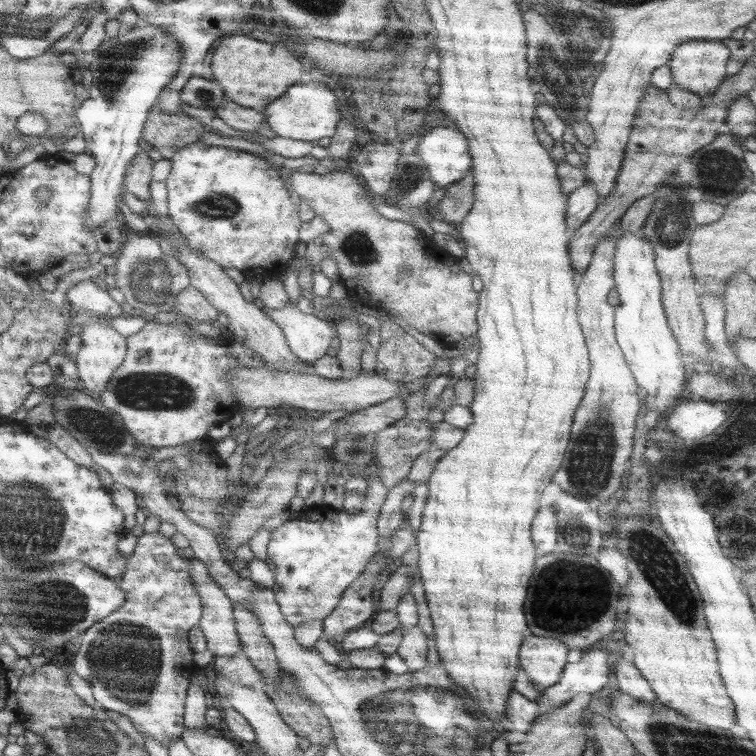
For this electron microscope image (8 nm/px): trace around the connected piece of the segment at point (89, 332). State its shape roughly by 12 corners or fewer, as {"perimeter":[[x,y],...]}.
{"perimeter":[[85,323],[72,356],[81,389],[98,399],[125,359],[127,338]]}

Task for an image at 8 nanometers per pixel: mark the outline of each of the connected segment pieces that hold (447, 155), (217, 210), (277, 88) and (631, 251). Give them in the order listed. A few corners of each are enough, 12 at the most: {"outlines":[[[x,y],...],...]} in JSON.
{"outlines":[[[455,128],[424,130],[415,153],[437,189],[471,174]],[[202,141],[168,216],[208,260],[276,278],[303,220],[279,170]],[[224,38],[212,54],[224,96],[264,112],[302,60],[272,40]],[[616,234],[615,337],[648,419],[685,388],[652,243]]]}

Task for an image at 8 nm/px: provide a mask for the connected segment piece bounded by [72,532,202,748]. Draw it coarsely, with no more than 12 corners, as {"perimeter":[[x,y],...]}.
{"perimeter":[[137,536],[124,602],[72,662],[96,706],[166,748],[199,671],[189,558]]}

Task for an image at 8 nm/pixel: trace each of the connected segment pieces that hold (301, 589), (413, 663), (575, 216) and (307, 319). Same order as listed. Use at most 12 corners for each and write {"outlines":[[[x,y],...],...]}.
{"outlines":[[[376,462],[360,512],[271,531],[284,620],[322,621],[379,552]],[[418,625],[403,628],[397,649],[409,671],[427,667],[428,638]],[[587,183],[566,200],[566,225],[578,229],[599,205]],[[290,302],[262,308],[299,361],[326,355],[334,325]]]}

